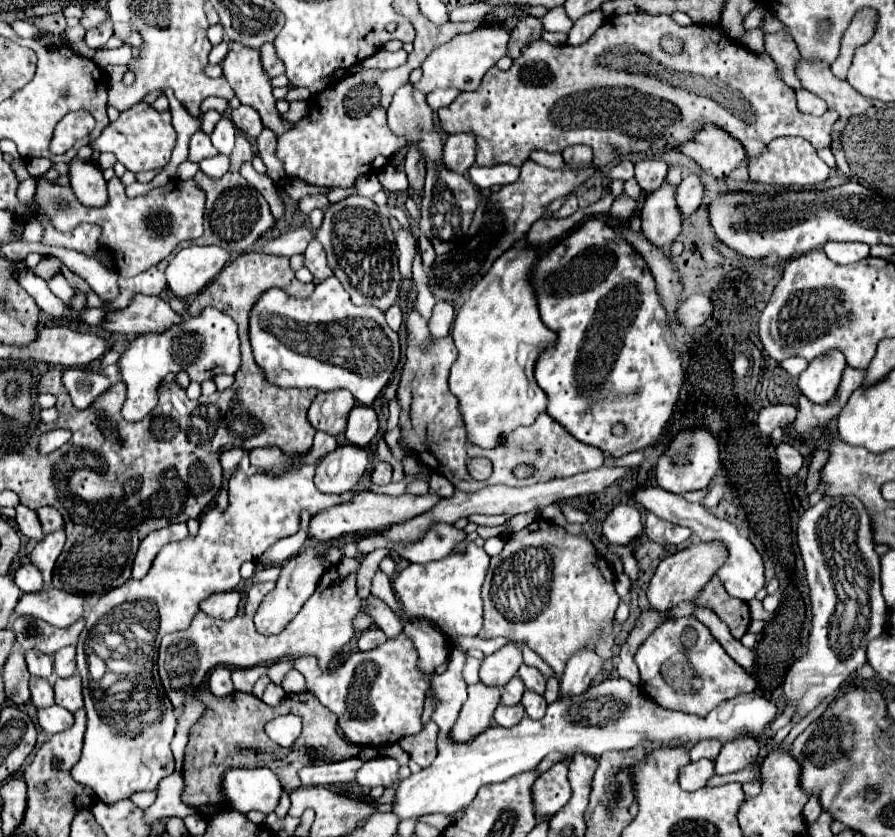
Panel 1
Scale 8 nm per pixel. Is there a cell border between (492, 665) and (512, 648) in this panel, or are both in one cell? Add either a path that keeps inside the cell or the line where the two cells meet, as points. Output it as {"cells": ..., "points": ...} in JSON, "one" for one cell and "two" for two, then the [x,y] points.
{"cells":"one","points":[[502,658]]}

